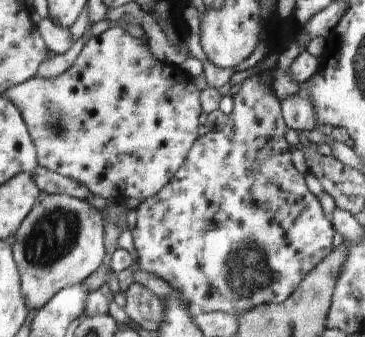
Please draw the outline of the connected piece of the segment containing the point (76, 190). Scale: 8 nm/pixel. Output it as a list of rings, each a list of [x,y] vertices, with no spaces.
[[[38,166],[36,172],[32,173],[40,190],[49,194],[68,194],[80,199],[87,199],[92,192],[84,184],[69,176],[64,176],[45,166]]]

